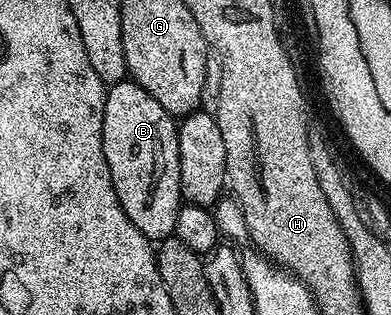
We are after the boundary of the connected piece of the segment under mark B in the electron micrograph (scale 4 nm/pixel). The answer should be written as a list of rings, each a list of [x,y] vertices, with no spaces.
[[[135,82],[114,83],[105,100],[103,151],[117,200],[121,200],[121,208],[125,208],[125,216],[133,220],[146,238],[162,240],[172,237],[181,205],[176,119]]]

